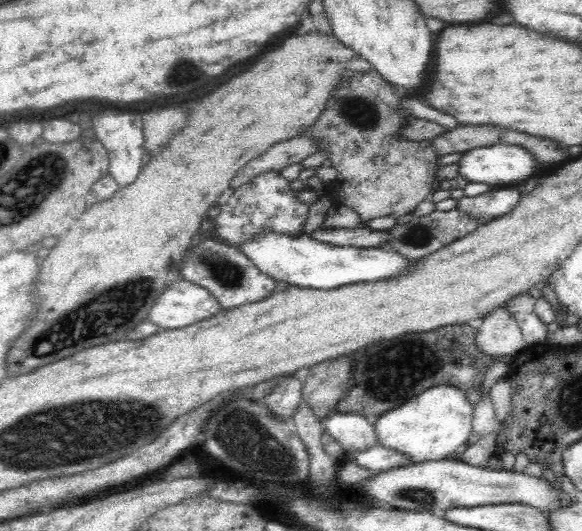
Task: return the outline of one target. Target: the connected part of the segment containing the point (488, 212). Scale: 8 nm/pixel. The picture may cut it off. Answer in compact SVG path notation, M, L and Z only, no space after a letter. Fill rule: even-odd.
M515 186L493 188L476 197L463 196L457 200L455 209L459 209L467 217L477 220L477 223L485 224L509 214L517 206L519 198L519 190Z

